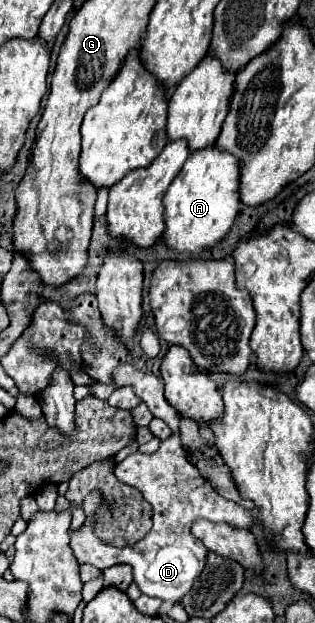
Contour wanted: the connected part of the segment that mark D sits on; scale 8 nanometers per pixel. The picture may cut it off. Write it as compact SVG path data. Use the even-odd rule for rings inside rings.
M172 427L172 435L164 439L158 451L154 451L152 455L144 455L136 451L128 455L124 461L116 463L114 475L118 481L138 487L146 497L146 501L152 505L154 525L150 533L132 547L114 547L100 541L96 537L94 523L96 523L96 511L100 505L106 503L106 499L98 491L92 491L86 497L86 501L78 505L84 511L86 519L80 527L70 531L70 547L74 549L78 563L92 563L98 569L106 569L118 563L132 565L134 581L138 583L140 591L146 593L148 597L158 597L170 603L180 601L192 589L198 575L206 567L210 551L202 541L198 541L190 533L190 527L196 519L208 519L212 523L228 523L238 529L252 527L250 511L218 495L218 491L214 491L210 481L200 475L198 467L190 461L188 449L180 441L178 427Z

